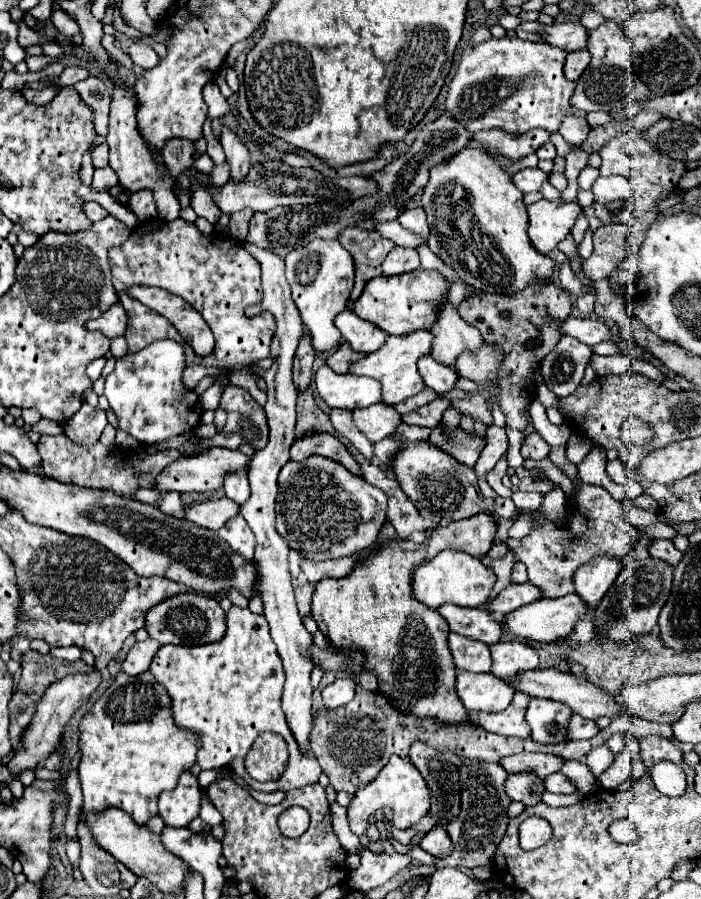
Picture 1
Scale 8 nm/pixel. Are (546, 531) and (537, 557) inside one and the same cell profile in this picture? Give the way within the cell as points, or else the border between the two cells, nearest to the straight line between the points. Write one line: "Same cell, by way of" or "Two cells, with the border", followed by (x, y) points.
Same cell, by way of (538, 550)

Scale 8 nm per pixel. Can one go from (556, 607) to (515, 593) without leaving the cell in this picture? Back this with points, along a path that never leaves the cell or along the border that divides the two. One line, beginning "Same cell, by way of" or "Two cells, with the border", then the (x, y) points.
Two cells, with the border (501, 619), (510, 614), (510, 612), (518, 611), (518, 608), (532, 604), (532, 602), (536, 602), (536, 600), (540, 600), (543, 597)

